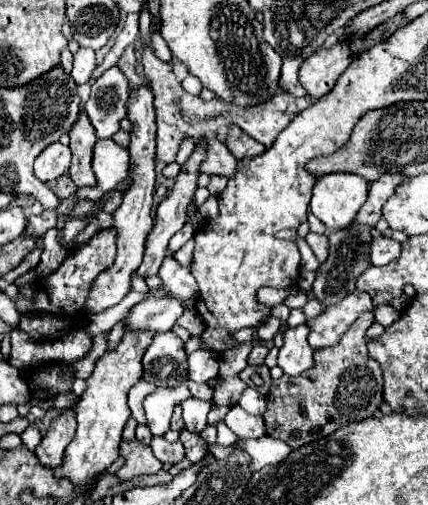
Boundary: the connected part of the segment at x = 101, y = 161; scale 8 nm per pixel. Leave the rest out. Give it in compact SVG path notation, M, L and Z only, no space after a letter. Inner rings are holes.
M98 139L94 147L94 159L92 169L98 179L98 185L92 189L78 189L78 193L70 199L62 199L60 207L74 207L74 201L78 199L92 199L98 201L98 195L112 191L116 185L126 183L128 177L128 151L120 145L116 145L112 139Z

